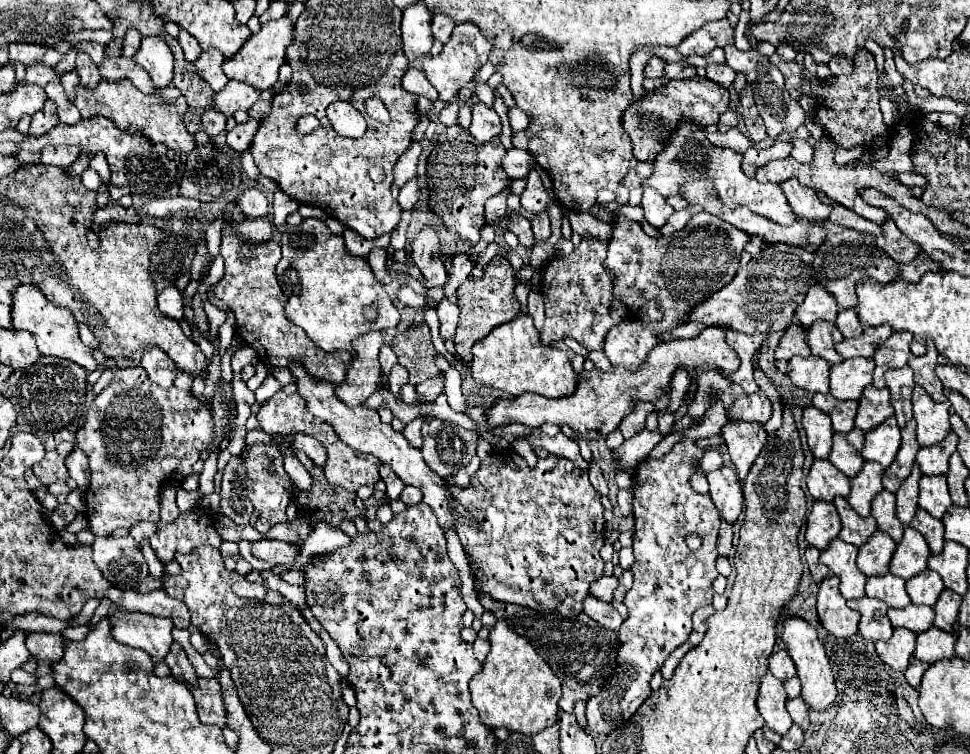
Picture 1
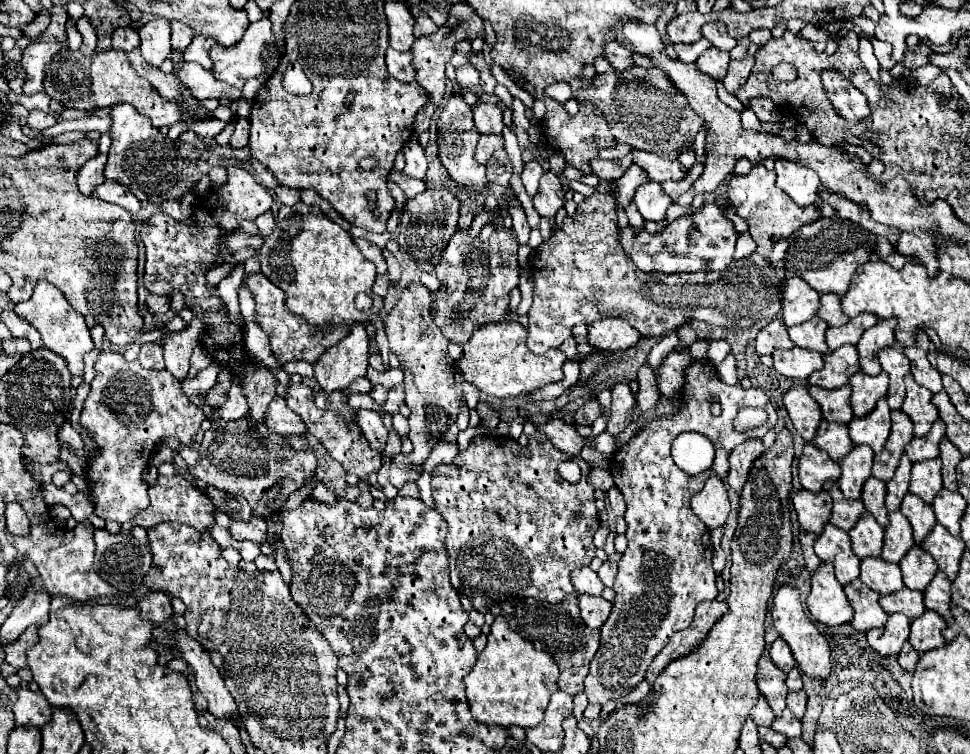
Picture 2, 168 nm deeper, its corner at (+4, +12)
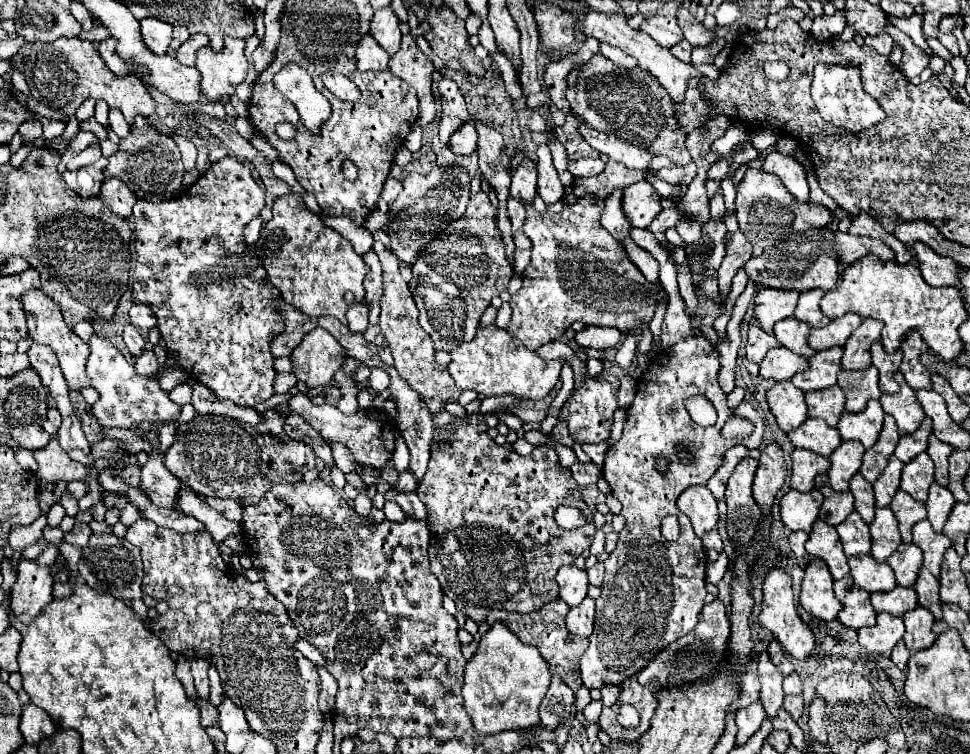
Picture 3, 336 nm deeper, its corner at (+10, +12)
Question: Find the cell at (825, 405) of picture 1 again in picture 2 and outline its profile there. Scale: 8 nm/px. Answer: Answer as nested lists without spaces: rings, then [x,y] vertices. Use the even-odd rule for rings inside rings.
[[[808,386],[812,398],[820,404],[822,414],[828,422],[848,424],[854,414],[850,408],[850,386],[842,386],[838,390],[824,390],[820,386]]]

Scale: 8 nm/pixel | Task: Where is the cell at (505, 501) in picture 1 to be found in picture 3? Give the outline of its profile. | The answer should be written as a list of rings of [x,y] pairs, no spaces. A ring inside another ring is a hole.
[[[446,410],[438,412],[438,416],[434,416],[434,436],[432,436],[432,444],[430,444],[430,462],[428,462],[428,472],[422,480],[422,484],[418,486],[416,490],[418,498],[426,504],[426,510],[428,510],[428,524],[430,524],[430,550],[428,550],[428,556],[430,556],[430,568],[434,572],[434,576],[438,578],[440,586],[442,586],[442,592],[454,600],[456,608],[460,612],[464,612],[468,618],[472,618],[476,624],[484,622],[488,612],[490,610],[506,610],[506,612],[518,612],[518,614],[526,614],[526,612],[532,612],[532,610],[538,610],[542,608],[542,604],[550,602],[550,600],[556,600],[558,598],[558,586],[556,586],[556,572],[560,566],[564,564],[572,564],[576,556],[580,556],[586,548],[590,548],[592,544],[592,538],[594,538],[594,524],[592,524],[592,512],[588,510],[586,502],[582,500],[582,494],[580,494],[580,486],[574,482],[572,474],[568,468],[562,468],[558,466],[558,456],[554,452],[552,446],[548,444],[542,444],[542,446],[536,446],[534,452],[530,456],[520,456],[516,454],[514,450],[510,448],[504,448],[504,446],[498,446],[494,440],[490,440],[488,436],[488,426],[484,422],[484,416],[482,414],[468,414],[466,418],[454,418],[452,414],[448,414]],[[446,424],[454,424],[454,432],[444,440],[440,442],[438,438],[438,432],[444,430]],[[558,506],[572,506],[572,508],[580,508],[590,520],[582,526],[582,528],[576,528],[572,532],[568,530],[562,530],[556,520],[554,520],[554,512]]]

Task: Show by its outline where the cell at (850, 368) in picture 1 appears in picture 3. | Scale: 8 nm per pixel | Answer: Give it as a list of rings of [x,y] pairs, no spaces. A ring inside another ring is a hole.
[[[834,346],[822,352],[816,352],[808,362],[810,368],[806,372],[794,374],[792,384],[796,388],[800,388],[802,392],[810,392],[810,390],[822,390],[828,386],[836,384],[836,376],[842,370],[840,366],[840,358],[842,358],[842,348]]]

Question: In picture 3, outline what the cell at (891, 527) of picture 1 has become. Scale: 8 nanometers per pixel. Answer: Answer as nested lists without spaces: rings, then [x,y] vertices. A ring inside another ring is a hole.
[[[856,474],[850,480],[850,492],[854,494],[854,508],[856,508],[856,512],[862,516],[862,520],[866,524],[870,524],[874,520],[874,508],[876,508],[872,484],[862,474]]]

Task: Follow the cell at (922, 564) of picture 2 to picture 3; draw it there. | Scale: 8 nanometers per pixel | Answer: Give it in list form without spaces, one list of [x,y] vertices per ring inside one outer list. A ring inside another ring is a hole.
[[[900,544],[898,550],[886,560],[896,574],[900,586],[914,586],[922,566],[922,550],[916,544]]]

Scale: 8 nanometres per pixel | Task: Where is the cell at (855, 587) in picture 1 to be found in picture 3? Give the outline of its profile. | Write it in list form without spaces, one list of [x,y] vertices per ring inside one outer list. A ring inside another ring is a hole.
[[[816,520],[810,532],[810,538],[806,542],[806,550],[828,564],[834,580],[840,580],[848,574],[848,562],[840,544],[840,536],[834,526],[828,526],[826,522]]]

